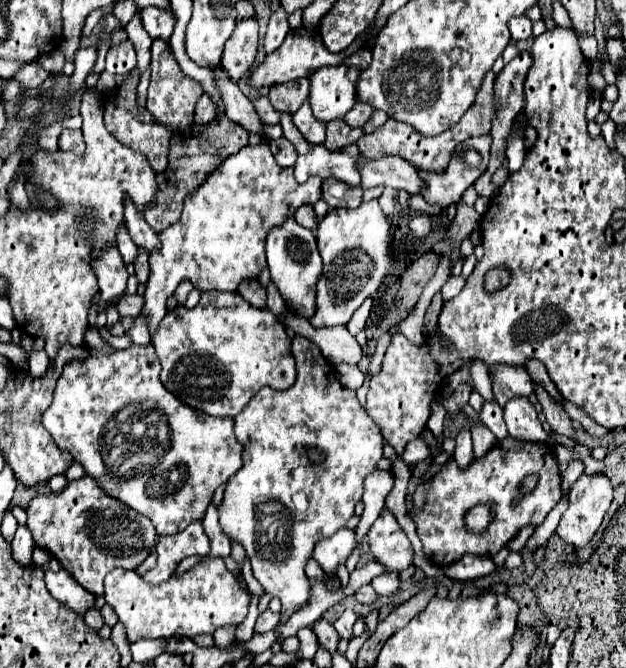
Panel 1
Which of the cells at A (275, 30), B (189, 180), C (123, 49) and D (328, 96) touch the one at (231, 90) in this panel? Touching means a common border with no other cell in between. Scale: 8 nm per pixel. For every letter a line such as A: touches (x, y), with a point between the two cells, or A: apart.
A: apart
B: touches (237, 123)
C: apart
D: apart

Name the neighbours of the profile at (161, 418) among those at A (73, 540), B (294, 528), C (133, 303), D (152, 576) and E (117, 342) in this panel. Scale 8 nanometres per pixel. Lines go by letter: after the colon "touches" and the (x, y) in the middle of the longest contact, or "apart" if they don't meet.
A: touches (122, 502)
B: touches (241, 453)
C: apart
D: touches (182, 530)
E: touches (124, 348)

